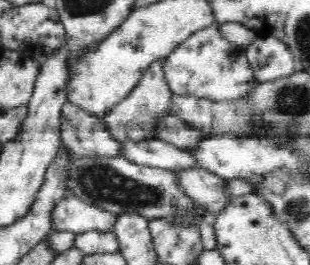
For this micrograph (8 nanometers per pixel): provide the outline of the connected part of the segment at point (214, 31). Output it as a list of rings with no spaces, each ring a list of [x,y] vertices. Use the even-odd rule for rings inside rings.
[[[219,25],[199,32],[163,62],[165,81],[175,97],[193,97],[215,102],[237,100],[250,93],[257,84],[244,50],[243,47],[235,47],[223,40],[219,35]]]

